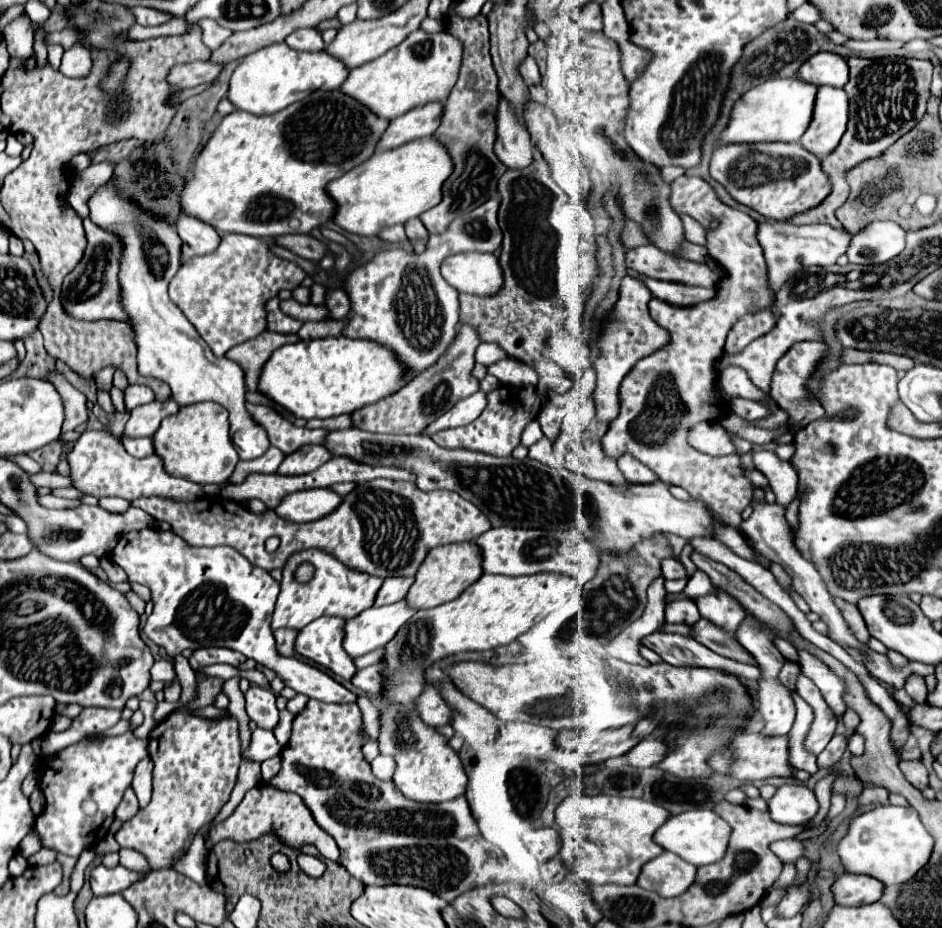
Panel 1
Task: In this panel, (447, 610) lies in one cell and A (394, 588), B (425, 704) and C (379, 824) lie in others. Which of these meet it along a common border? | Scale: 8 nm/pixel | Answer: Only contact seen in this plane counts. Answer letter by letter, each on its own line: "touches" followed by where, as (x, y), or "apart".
A: apart
B: touches (418, 713)
C: touches (421, 802)

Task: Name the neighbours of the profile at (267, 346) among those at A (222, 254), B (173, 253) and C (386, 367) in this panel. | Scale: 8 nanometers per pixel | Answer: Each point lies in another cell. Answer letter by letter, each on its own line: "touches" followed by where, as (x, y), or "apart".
A: touches (244, 341)
B: touches (241, 367)
C: touches (270, 357)

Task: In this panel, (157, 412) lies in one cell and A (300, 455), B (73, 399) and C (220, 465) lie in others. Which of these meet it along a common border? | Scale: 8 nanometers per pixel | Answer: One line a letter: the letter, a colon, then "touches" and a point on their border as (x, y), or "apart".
A: apart
B: apart
C: touches (164, 418)

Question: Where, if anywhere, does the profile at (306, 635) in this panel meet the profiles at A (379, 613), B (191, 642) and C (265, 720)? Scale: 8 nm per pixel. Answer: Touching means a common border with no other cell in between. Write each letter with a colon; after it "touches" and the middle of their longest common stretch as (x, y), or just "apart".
A: touches (343, 640)
B: touches (312, 662)
C: apart

